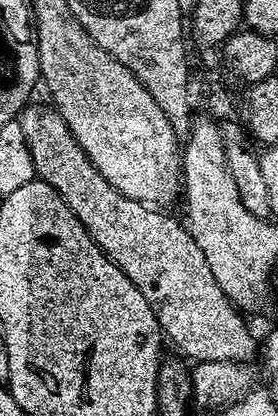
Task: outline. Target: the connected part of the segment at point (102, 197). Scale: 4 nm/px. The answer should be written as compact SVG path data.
M29 103L25 105L18 118L22 127L22 135L26 135L26 143L30 147L30 159L34 159L36 176L44 181L74 211L78 223L94 239L96 246L117 265L142 291L142 299L150 303L150 311L160 324L161 334L168 337L185 353L185 358L193 357L193 362L201 361L238 361L241 363L251 362L252 356L258 353L258 337L248 330L244 322L245 314L237 306L233 305L231 299L218 287L218 279L210 272L210 263L206 263L206 255L202 255L202 247L194 243L194 235L183 224L180 225L168 214L159 208L143 205L126 195L122 195L104 176L90 163L90 159L82 151L80 144L74 139L70 127L62 119L59 109L48 105L36 105Z

